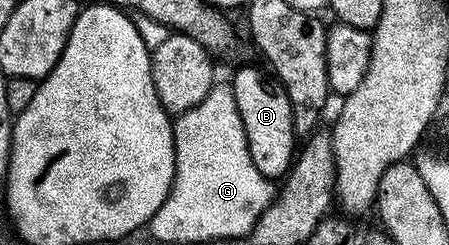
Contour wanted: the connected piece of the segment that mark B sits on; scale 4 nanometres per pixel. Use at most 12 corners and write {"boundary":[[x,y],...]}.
{"boundary":[[254,66],[232,77],[252,164],[271,180],[296,157],[294,109]]}

